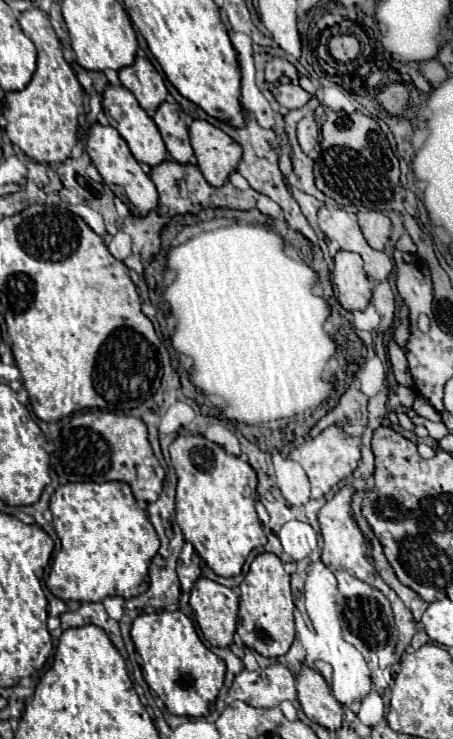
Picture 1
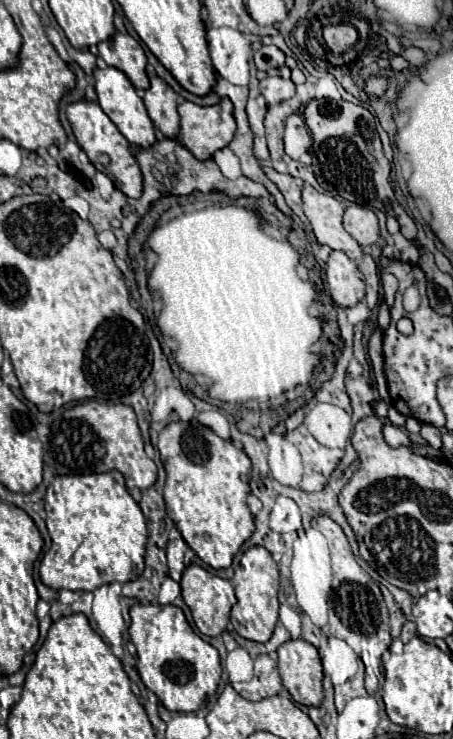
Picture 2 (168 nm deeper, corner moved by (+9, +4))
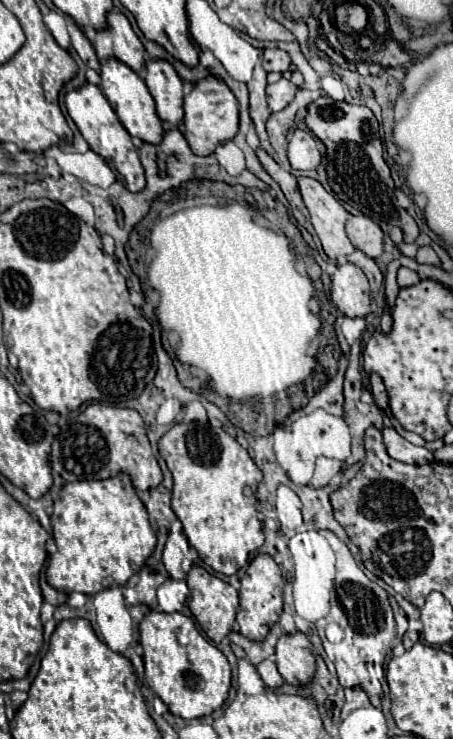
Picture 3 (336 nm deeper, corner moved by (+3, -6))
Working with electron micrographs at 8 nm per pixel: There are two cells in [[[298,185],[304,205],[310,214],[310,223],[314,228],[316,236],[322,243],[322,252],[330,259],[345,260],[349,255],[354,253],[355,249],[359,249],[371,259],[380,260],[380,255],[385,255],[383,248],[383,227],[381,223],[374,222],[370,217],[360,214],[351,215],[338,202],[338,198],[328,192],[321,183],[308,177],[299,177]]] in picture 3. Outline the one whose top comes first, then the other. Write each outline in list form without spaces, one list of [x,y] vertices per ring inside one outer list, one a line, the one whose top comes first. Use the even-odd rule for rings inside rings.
[[[301,176],[298,185],[310,214],[310,223],[322,243],[322,252],[330,259],[345,260],[355,250],[346,233],[351,213],[318,180]]]
[[[364,214],[351,215],[346,223],[346,233],[354,248],[374,260],[380,260],[380,255],[385,255],[382,229],[381,223]]]

